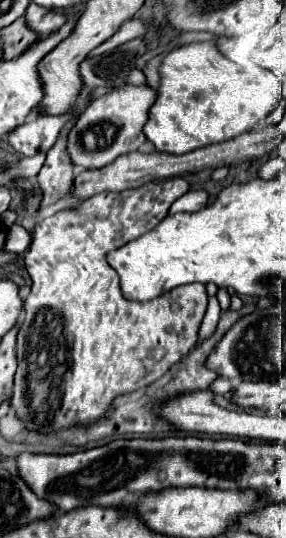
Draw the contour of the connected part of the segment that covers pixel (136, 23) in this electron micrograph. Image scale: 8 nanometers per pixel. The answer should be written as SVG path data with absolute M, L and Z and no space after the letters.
M128 20L110 40L106 40L100 48L96 48L94 52L90 52L90 56L108 52L108 50L112 50L112 48L116 48L116 46L120 46L120 44L124 44L124 42L130 42L130 40L142 36L144 32L146 32L146 26L144 26L142 20Z

